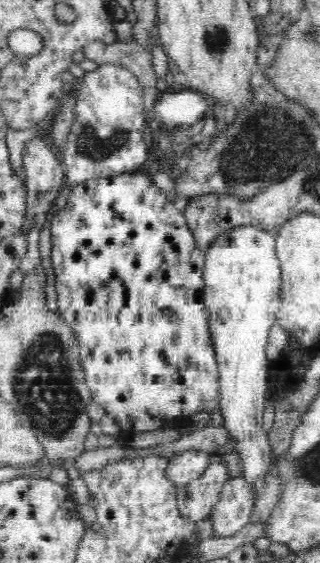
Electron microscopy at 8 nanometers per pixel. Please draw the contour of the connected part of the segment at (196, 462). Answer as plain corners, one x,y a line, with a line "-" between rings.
188,450
171,457
166,469
167,480
177,487
187,486
200,478
214,456
208,452

